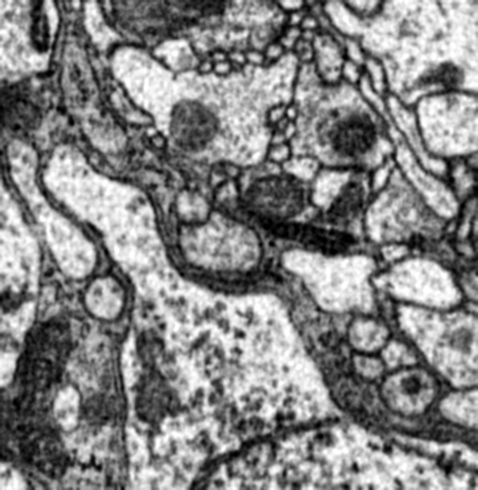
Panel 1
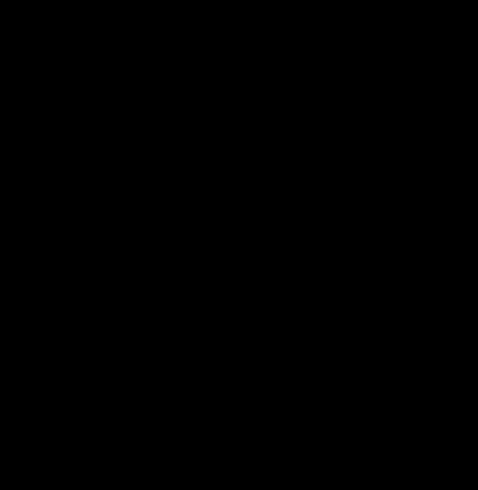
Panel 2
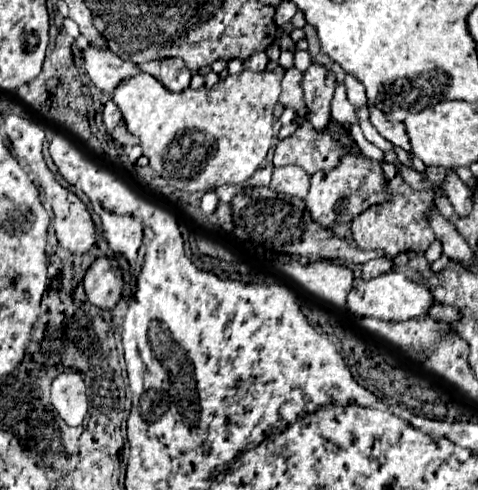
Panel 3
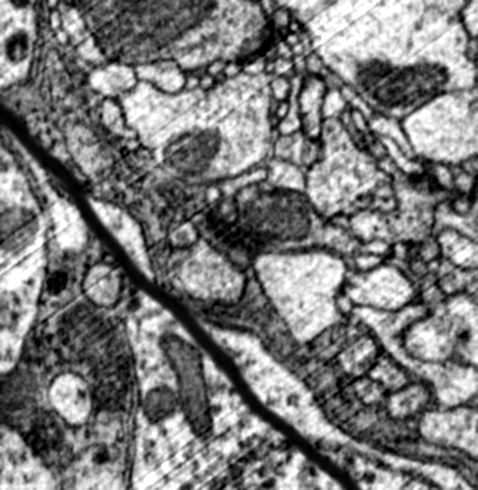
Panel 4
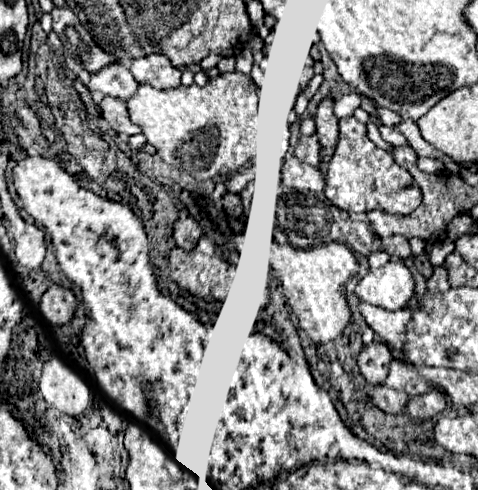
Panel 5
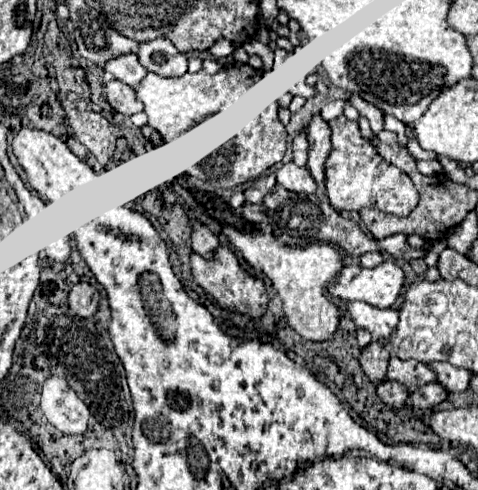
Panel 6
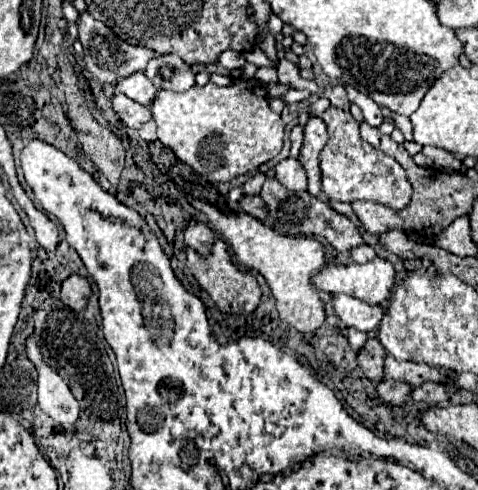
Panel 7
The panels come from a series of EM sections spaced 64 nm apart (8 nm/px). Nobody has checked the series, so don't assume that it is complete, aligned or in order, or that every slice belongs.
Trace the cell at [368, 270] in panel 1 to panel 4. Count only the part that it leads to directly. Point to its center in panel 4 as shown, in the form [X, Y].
[304, 286]

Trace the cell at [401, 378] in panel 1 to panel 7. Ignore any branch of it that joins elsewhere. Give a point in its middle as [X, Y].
[436, 394]

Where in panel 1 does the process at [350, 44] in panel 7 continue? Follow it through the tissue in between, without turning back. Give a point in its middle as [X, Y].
[430, 37]

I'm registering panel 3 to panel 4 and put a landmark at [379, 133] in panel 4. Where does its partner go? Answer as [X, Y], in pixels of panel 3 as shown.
[381, 136]

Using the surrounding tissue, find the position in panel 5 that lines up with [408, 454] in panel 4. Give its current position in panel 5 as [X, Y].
[427, 460]

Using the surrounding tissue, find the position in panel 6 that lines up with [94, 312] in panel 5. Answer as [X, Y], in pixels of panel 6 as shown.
[124, 309]

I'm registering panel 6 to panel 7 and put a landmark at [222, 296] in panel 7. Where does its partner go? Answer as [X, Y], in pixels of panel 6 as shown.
[228, 304]

